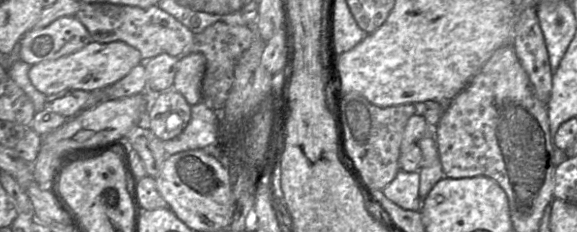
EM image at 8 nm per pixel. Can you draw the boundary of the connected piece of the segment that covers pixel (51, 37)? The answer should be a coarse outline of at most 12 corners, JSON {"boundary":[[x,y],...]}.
{"boundary":[[75,16],[23,36],[19,60],[30,65],[77,52],[92,41]]}

